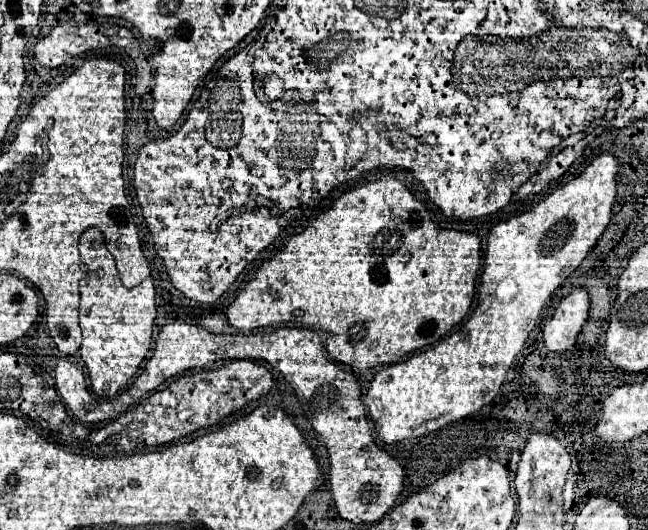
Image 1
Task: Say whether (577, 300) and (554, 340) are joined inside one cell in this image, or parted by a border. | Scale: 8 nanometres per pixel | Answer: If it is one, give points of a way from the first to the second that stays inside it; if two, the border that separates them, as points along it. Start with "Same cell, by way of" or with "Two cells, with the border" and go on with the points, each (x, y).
Same cell, by way of (574, 319)

